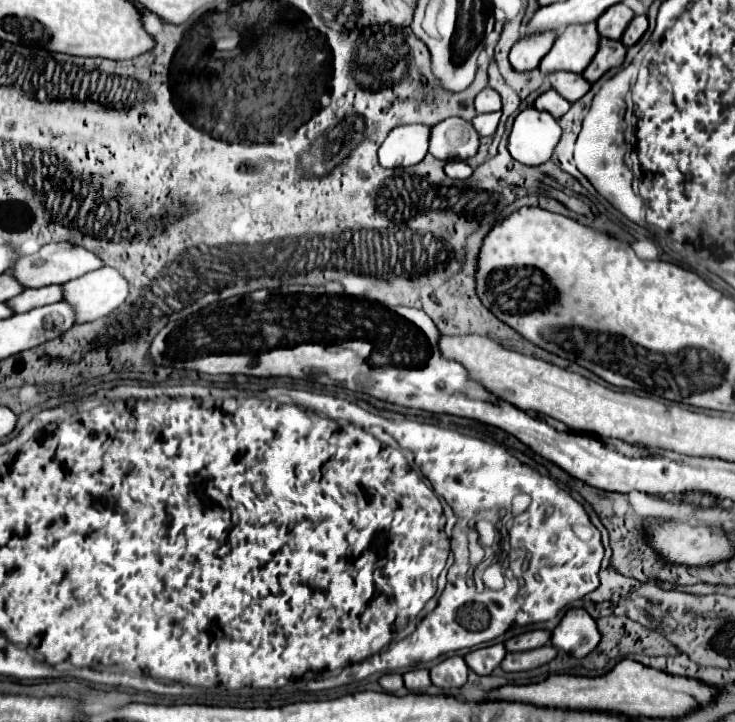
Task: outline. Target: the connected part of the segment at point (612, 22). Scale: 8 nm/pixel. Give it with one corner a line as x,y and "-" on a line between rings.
619,3
615,7
609,7
599,19
597,19
597,29
601,33
601,37
607,37
607,39
621,39
623,31
627,29
627,25
631,23
631,19
635,17
635,13

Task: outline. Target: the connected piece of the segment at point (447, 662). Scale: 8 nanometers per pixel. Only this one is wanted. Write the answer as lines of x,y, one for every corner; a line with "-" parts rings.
453,655
431,667
431,681
439,689
453,689
453,687
461,687
467,681
467,673
469,667
465,659

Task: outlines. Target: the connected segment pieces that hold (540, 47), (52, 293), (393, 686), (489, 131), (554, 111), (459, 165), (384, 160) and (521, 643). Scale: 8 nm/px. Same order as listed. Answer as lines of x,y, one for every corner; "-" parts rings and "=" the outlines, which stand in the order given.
541,31
541,33
533,33
533,35
519,39
513,45
511,55
509,55
513,69
517,69
517,71
535,69
539,65
539,61
547,55
555,37
557,37
557,31
=
39,287
39,289
27,289
15,299
7,301
7,307
13,307
13,313
25,313
41,305
49,305
61,301
61,287
=
387,673
379,679
379,685
387,691
387,693
395,693
399,689
403,689
403,677
399,673
=
483,113
483,115
477,115
471,123
479,135
493,135
497,131
499,117
501,113
=
549,89
549,91
545,91
543,95
537,97
535,107
537,107
539,111
547,111
547,113
551,113
555,119
561,119
561,117
569,111
571,103
565,101
555,89
=
447,161
443,169
451,179
467,179
473,173
473,169
465,161
=
403,125
395,127
379,147
379,163
383,167
409,167
427,155
429,125
=
535,629
535,631
525,631
517,637
511,637
505,641
505,649
507,651
529,651
529,649
537,649
543,647
545,643
549,643
551,639
551,631
545,629

